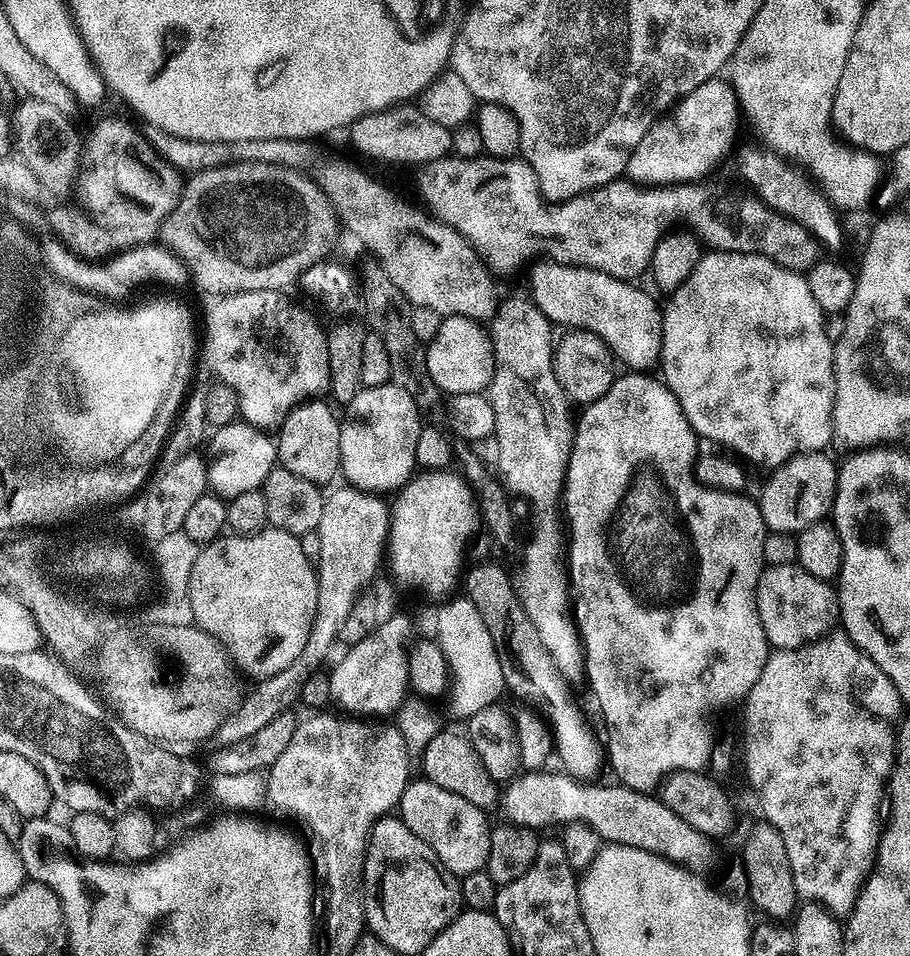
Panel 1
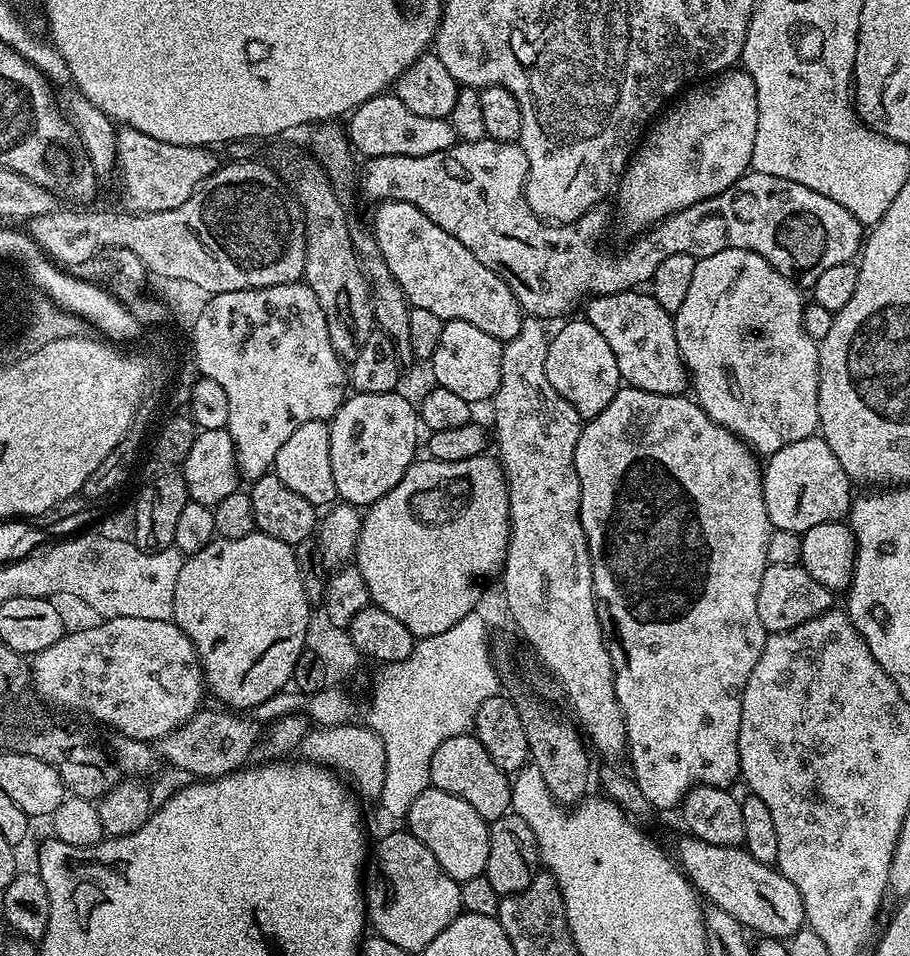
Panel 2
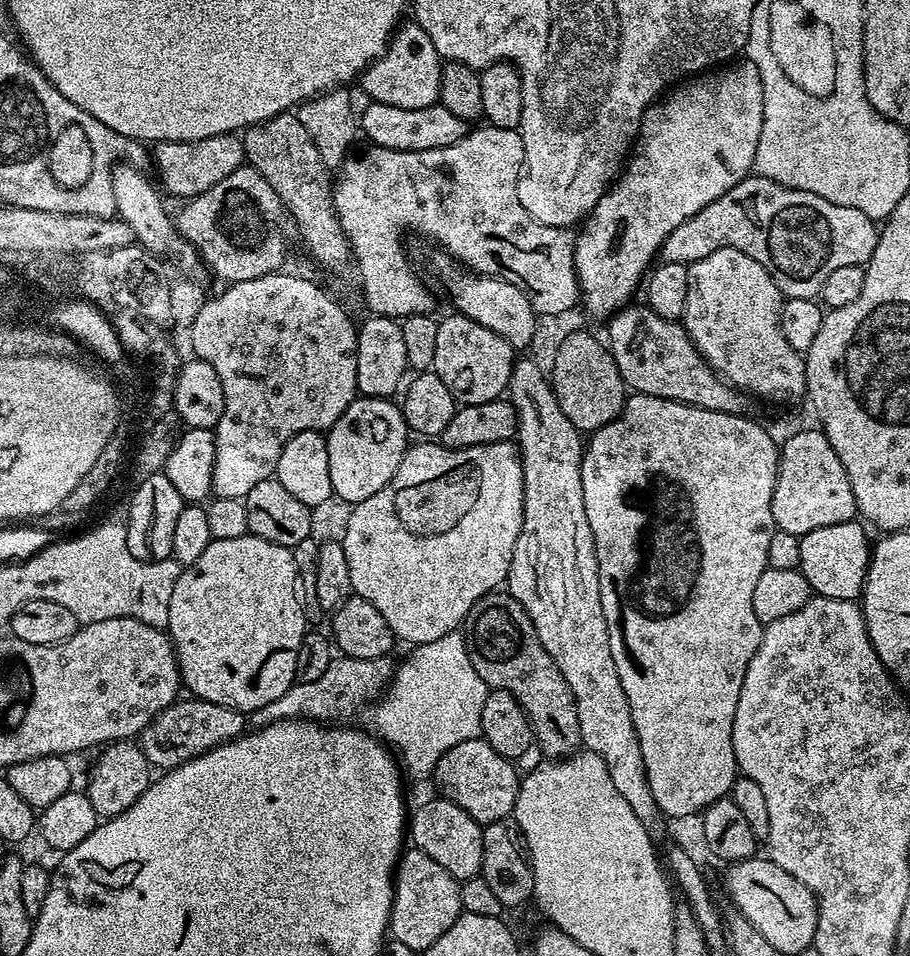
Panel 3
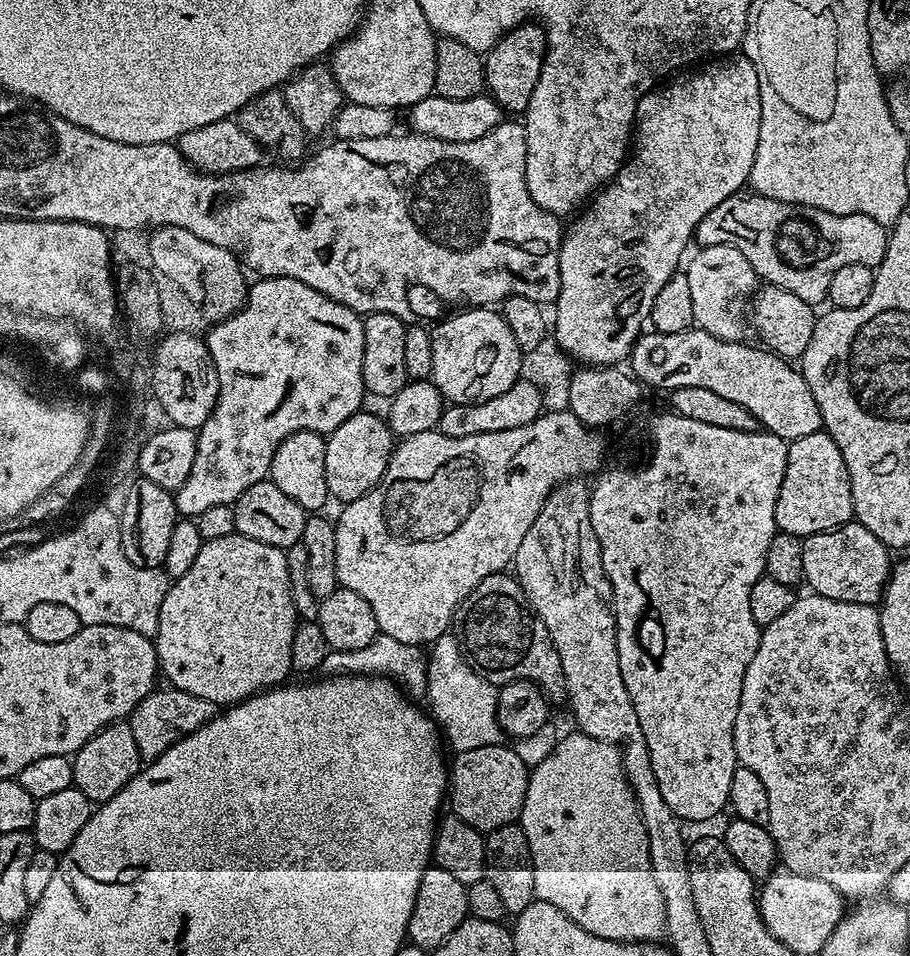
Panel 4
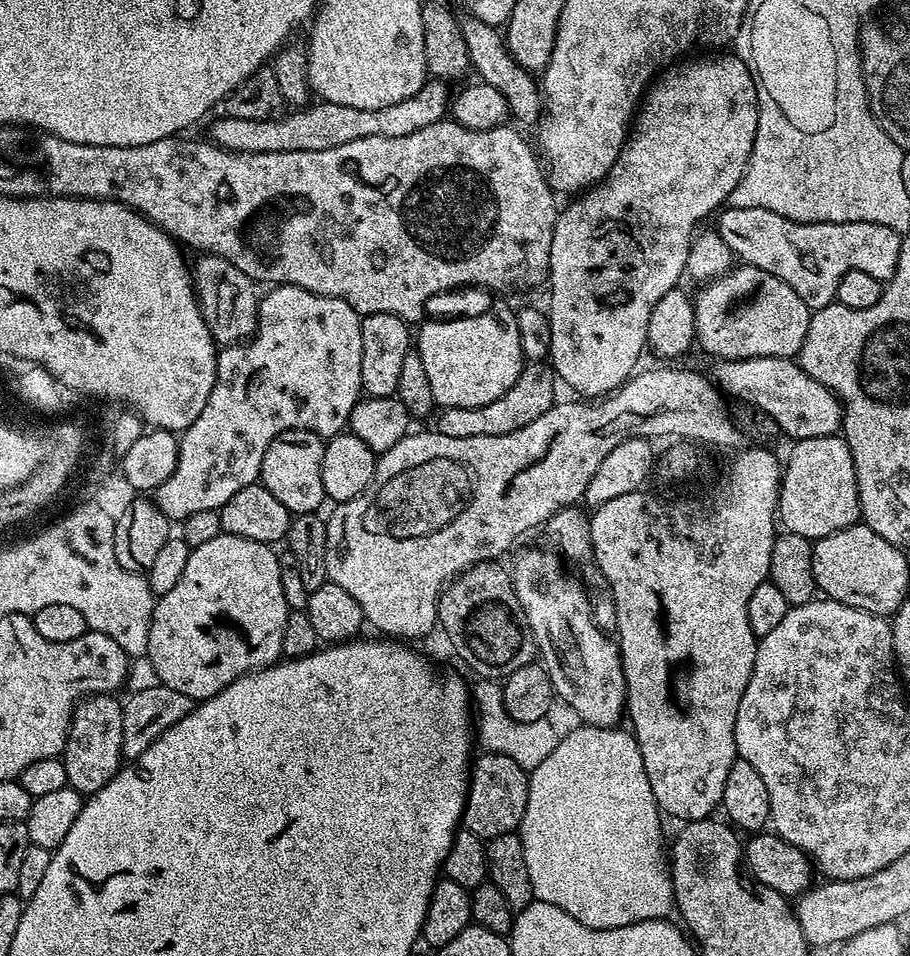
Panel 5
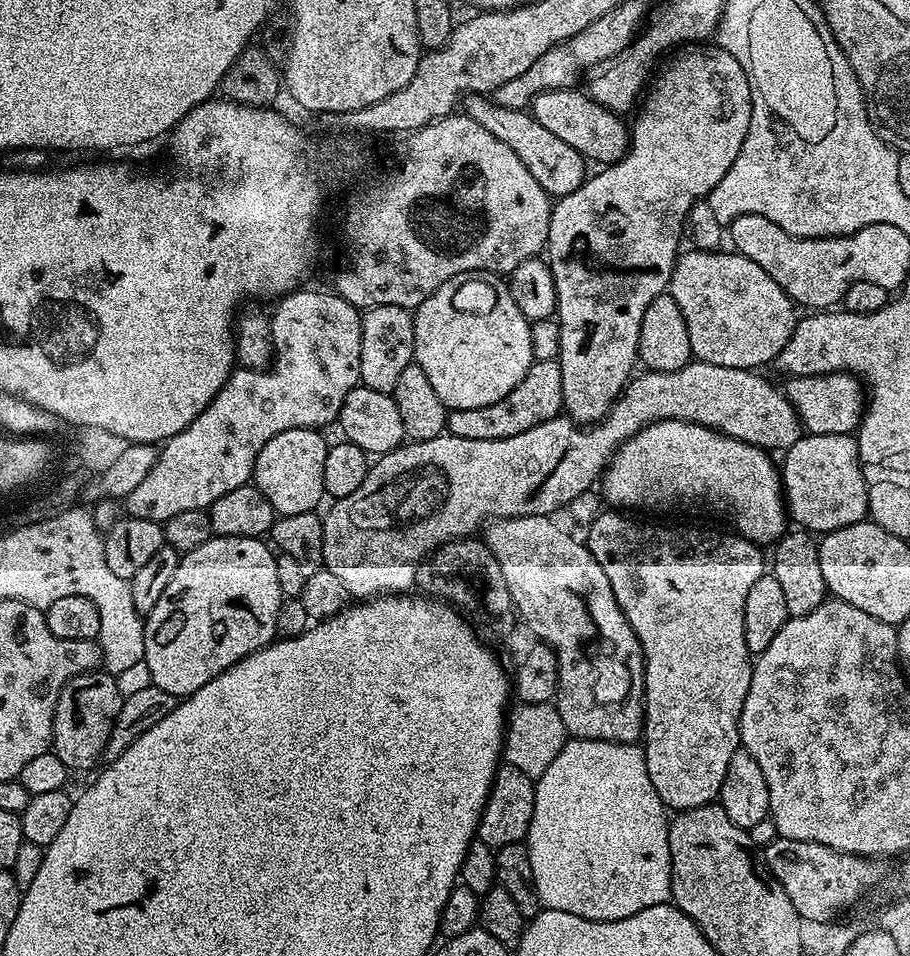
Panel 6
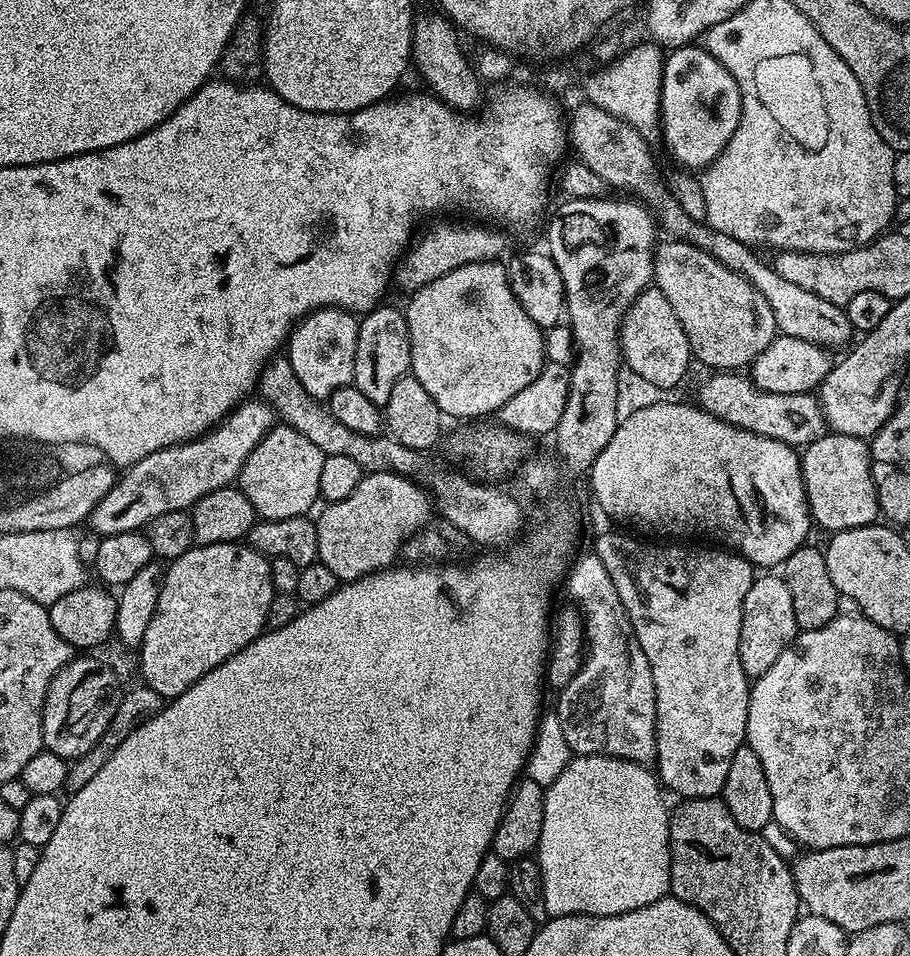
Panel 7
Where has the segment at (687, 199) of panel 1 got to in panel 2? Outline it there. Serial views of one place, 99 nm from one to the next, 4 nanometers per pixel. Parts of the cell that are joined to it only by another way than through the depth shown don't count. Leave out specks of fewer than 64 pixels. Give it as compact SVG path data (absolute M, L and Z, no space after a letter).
M482 139L482 140L469 140L467 142L457 142L455 146L453 146L450 150L446 150L445 152L439 152L438 154L426 154L425 156L419 156L418 158L410 158L409 156L374 156L363 161L364 169L362 167L358 172L358 188L361 192L364 191L366 195L372 199L372 202L383 202L386 200L401 200L402 202L410 202L414 206L418 206L418 210L422 210L422 214L426 214L426 218L430 218L430 222L434 222L438 226L442 226L442 230L446 230L446 234L454 234L454 238L458 238L458 242L462 242L462 246L466 250L470 250L473 254L478 258L478 262L482 262L482 266L486 266L490 270L494 270L494 274L498 274L501 278L506 281L506 283L510 286L510 290L516 297L518 298L518 302L520 303L521 308L524 309L525 313L529 317L535 318L541 322L549 322L548 320L556 320L559 316L561 318L567 317L569 314L567 312L572 312L576 307L581 304L585 298L591 298L594 296L609 296L610 294L618 294L619 292L630 292L636 289L639 289L641 286L647 285L649 281L652 279L652 275L654 274L654 270L658 270L658 266L662 263L666 258L670 258L670 254L690 254L694 257L702 257L709 256L710 254L718 254L718 250L726 250L727 248L741 248L742 250L751 250L754 254L758 254L762 258L766 258L766 262L770 262L770 266L774 266L774 270L778 270L778 274L782 274L788 280L791 280L793 284L799 286L801 289L808 290L811 289L811 286L814 282L818 282L819 276L827 270L830 266L838 266L839 264L849 263L861 251L862 241L865 239L866 232L862 227L861 222L858 218L854 218L854 214L850 214L850 210L846 210L846 206L838 206L838 202L834 202L834 198L826 198L826 194L818 194L818 190L810 190L806 186L802 186L799 180L787 180L786 178L774 178L774 174L762 174L761 172L747 171L743 176L738 178L738 182L734 182L734 186L730 186L726 190L722 190L718 194L714 194L710 198L706 198L702 202L694 202L694 206L686 206L681 210L681 212L675 212L673 216L667 216L666 219L661 220L658 224L653 224L651 228L647 229L643 234L637 235L635 237L636 240L632 245L629 246L625 252L620 252L617 256L607 256L606 253L600 249L600 239L604 236L604 227L608 224L608 212L604 209L604 206L597 206L591 208L586 214L582 214L579 216L573 224L550 224L545 221L538 219L535 214L530 210L530 206L526 202L526 198L524 197L524 184L528 181L528 163L526 162L526 154L522 150L522 146L517 142L515 144L511 144L510 142L498 142L497 140L490 139Z

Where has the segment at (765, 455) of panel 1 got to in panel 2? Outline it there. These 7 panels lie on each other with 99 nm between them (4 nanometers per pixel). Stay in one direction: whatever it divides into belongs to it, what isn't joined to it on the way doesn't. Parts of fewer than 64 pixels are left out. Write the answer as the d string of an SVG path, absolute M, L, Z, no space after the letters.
M727 248L718 250L718 254L710 254L697 259L694 274L690 278L690 291L686 293L686 299L682 302L682 306L674 313L674 330L678 338L678 350L682 354L685 368L688 369L691 395L711 420L718 422L718 426L733 432L753 452L764 458L773 456L778 450L782 450L782 446L790 446L790 442L802 442L802 438L817 435L820 427L818 418L818 358L820 350L817 340L807 333L804 325L806 300L803 300L800 295L802 295L801 289L782 274L778 274L778 270L774 270L774 266L770 266L770 262L766 262L766 258L754 254L751 250Z

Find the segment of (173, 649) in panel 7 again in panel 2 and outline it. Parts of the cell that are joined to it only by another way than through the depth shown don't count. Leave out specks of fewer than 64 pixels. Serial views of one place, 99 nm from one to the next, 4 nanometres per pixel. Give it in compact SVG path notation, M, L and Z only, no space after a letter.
M255 531L250 533L246 538L234 538L233 540L221 540L219 538L215 540L211 540L208 545L202 550L198 550L198 554L194 554L193 556L187 557L185 559L184 565L178 570L178 578L176 579L176 585L174 586L174 610L172 611L172 620L175 621L176 625L185 632L186 638L190 640L193 644L194 650L197 652L197 657L200 659L200 665L203 668L203 676L204 683L206 685L207 691L209 693L213 692L214 695L217 696L218 699L221 700L221 705L227 706L232 710L248 710L244 708L256 708L259 704L264 704L267 702L271 696L276 696L280 691L283 690L284 687L289 687L292 675L294 674L294 670L296 669L296 663L298 662L298 658L305 652L306 647L306 630L308 619L310 615L310 605L308 603L308 599L306 598L306 594L304 593L304 587L302 586L302 578L298 574L298 562L296 561L296 549L291 544L287 544L286 542L278 542L278 538L270 538L262 531Z

